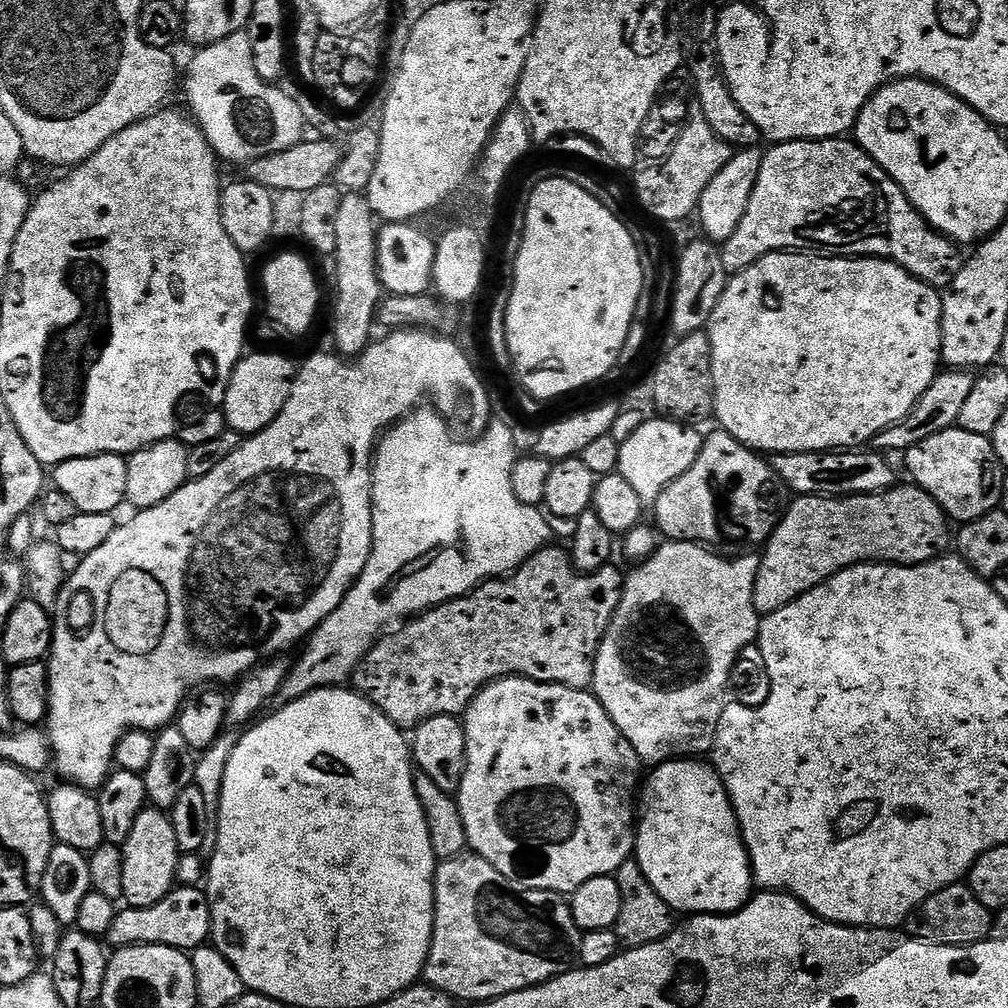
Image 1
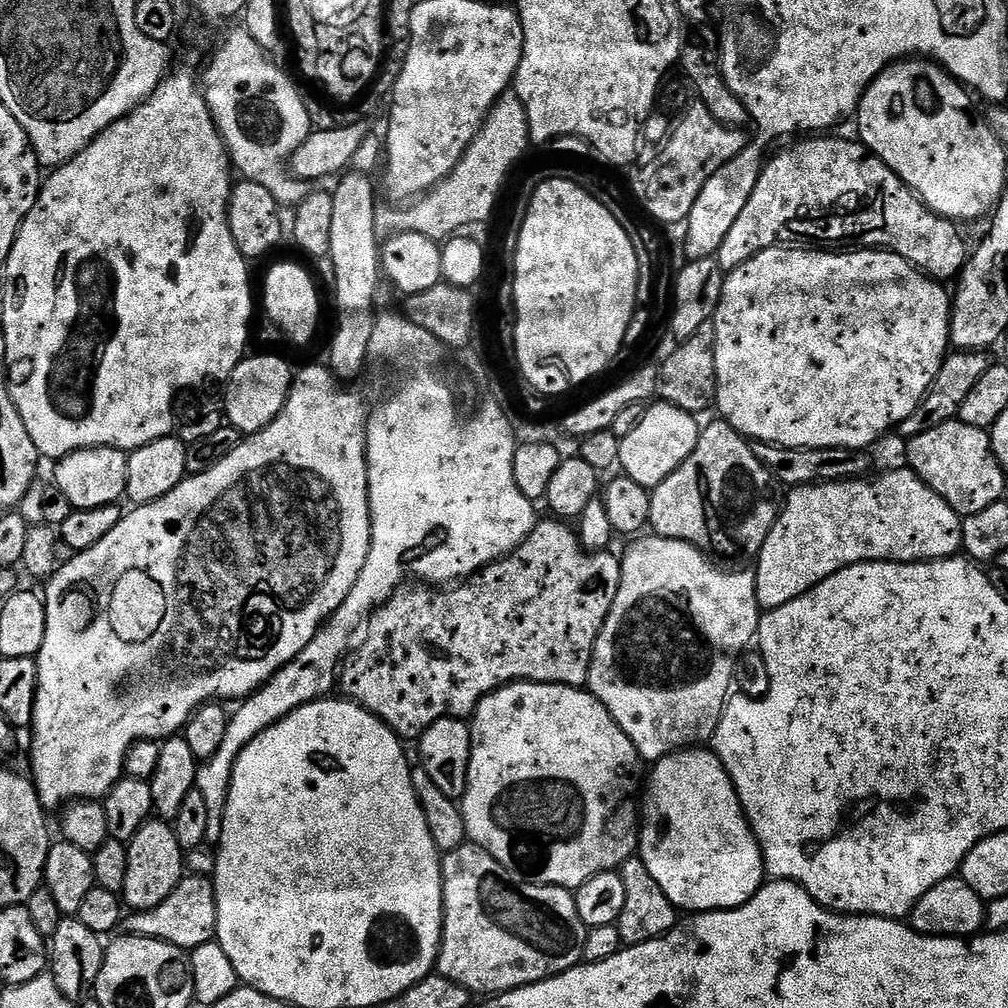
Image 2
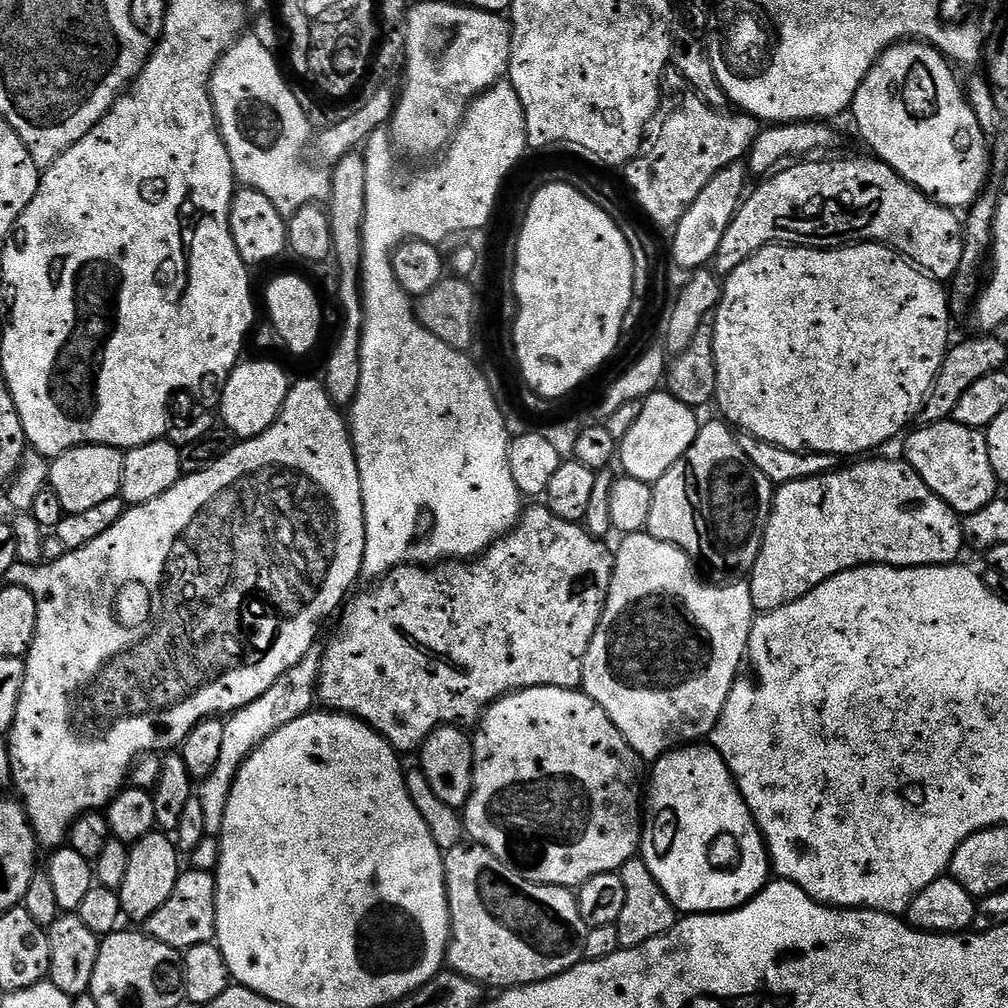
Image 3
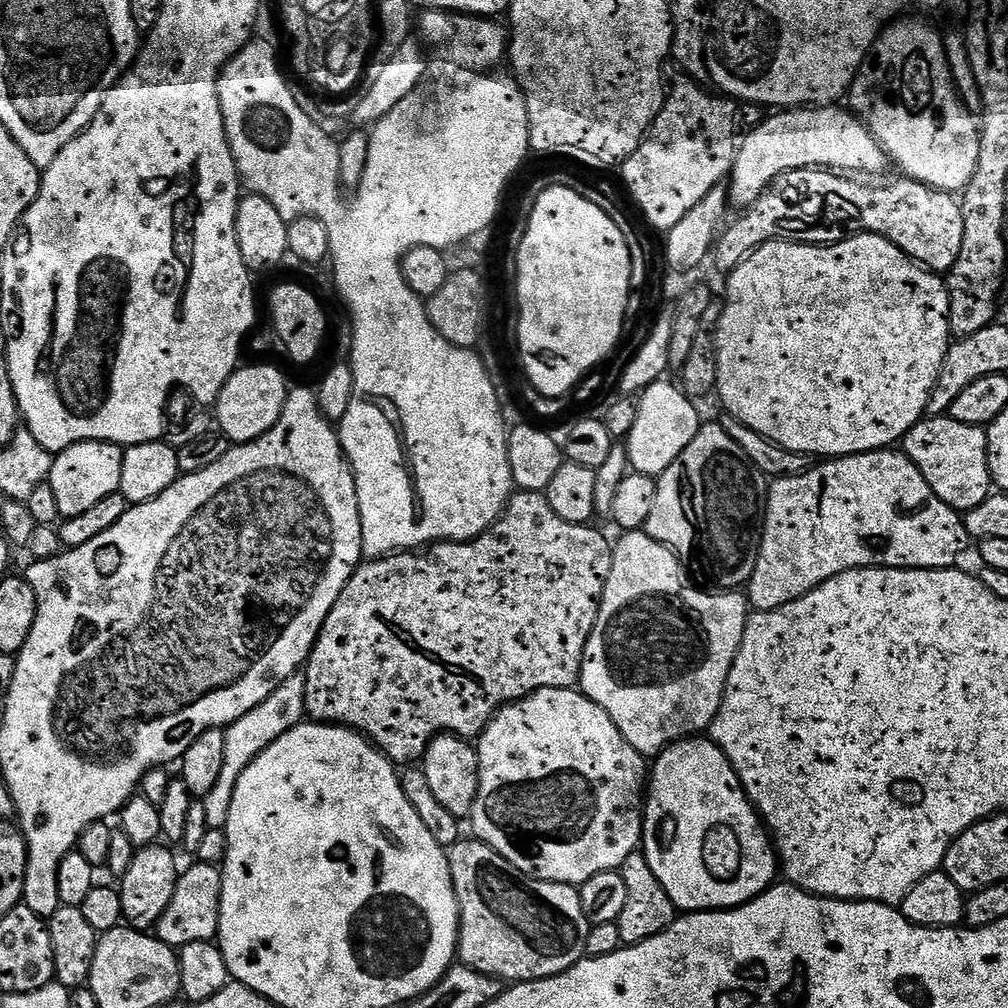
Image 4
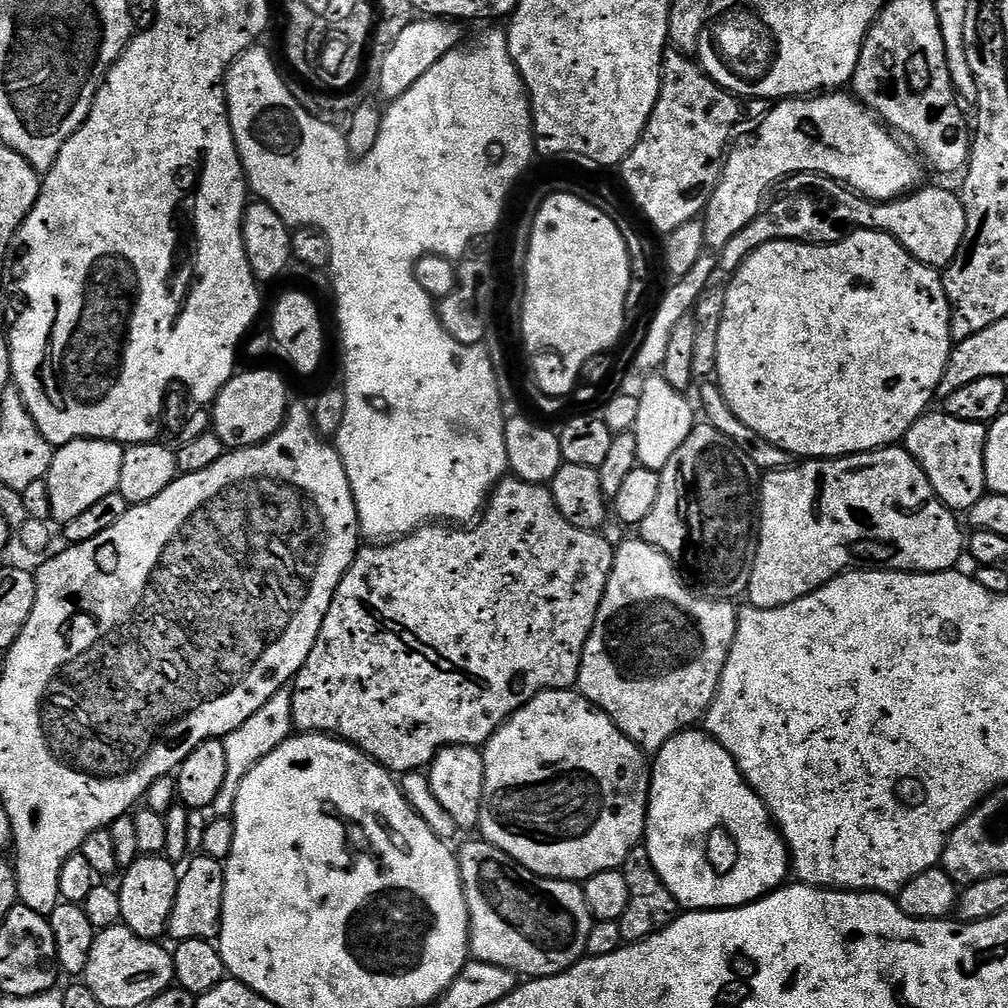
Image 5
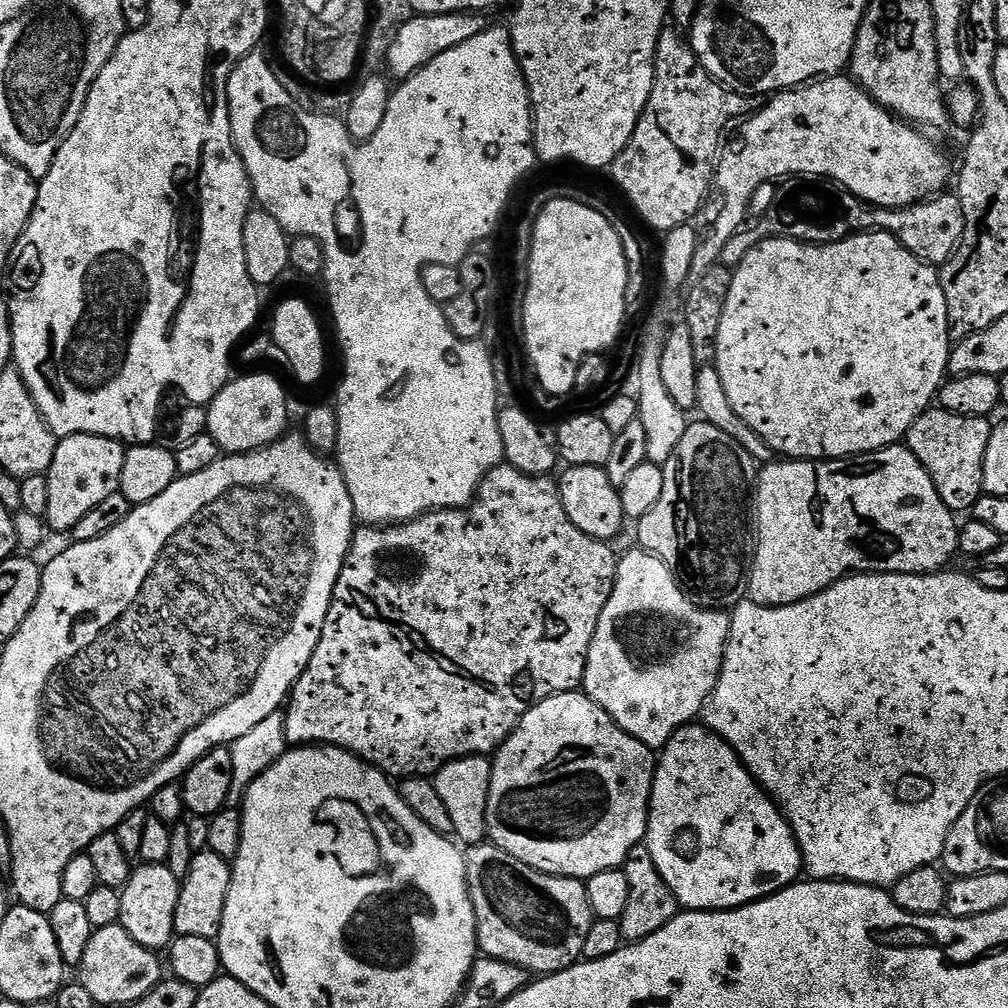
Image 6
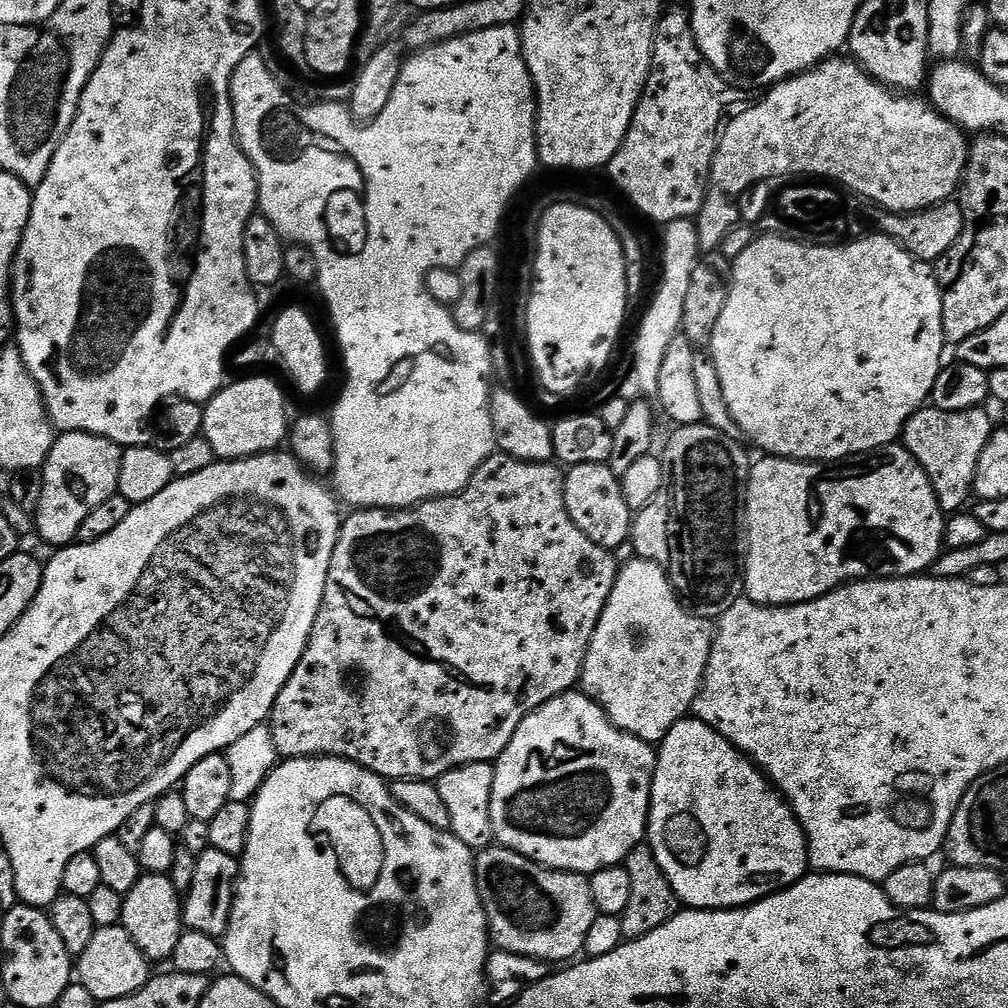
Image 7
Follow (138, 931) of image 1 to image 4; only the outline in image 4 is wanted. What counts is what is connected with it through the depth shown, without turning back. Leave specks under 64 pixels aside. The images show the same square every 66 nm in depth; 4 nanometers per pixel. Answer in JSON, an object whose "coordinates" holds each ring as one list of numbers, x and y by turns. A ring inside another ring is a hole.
{"coordinates":[[192,862,188,869,179,873,174,898,170,898,170,906,166,906,166,914,157,922,154,935,163,944,169,944,171,948,181,949,190,942,215,941,220,934,220,903,222,902,222,872,217,865]]}

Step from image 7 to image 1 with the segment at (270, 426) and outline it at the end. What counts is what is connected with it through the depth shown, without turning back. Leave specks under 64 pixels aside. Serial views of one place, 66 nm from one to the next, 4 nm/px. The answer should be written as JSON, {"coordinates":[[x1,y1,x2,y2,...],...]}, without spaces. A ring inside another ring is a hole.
{"coordinates":[[256,352,253,356,248,354,241,358,223,389,222,411,228,427,247,438,270,426,270,422,282,414,286,398,290,398,297,371,297,361,292,361,288,356,279,356,276,352]]}

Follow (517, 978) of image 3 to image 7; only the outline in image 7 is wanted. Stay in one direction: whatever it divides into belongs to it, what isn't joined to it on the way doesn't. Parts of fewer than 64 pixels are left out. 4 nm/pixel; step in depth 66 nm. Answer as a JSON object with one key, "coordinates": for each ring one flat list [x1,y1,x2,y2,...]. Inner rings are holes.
{"coordinates":[[499,846,479,849,474,859,476,885,488,919,488,934,491,943,499,951,522,954,545,962,553,962,552,960,572,962,583,953,586,934,598,915,594,906,594,894,590,894,590,882,585,873,559,872,556,868,545,868,544,865,536,864,514,850]]}

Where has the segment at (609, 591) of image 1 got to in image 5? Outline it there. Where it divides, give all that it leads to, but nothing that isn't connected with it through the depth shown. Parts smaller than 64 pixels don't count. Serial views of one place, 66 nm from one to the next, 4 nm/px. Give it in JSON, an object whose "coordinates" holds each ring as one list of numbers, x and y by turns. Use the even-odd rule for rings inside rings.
{"coordinates":[[511,474,505,475,504,479,492,489,482,515,475,521,472,527,449,526,444,522,433,522,431,524,425,524,422,528,417,528,416,531,410,533,409,536,402,536,391,542,380,542,375,546,364,546,357,551,355,558,352,559,352,565,348,567,346,574,342,578,342,582,338,582,338,590,330,602,330,610,322,622,322,630,314,642,314,650,310,650,310,658,306,658,302,670,297,674,294,683,291,685,292,722,301,733,323,734,325,736,335,736,342,739,346,741,346,743,355,746,358,750,362,750,374,762,378,762,383,768,388,769,388,771,393,774,419,772,427,769,429,765,431,765,433,758,437,756,443,748,449,748,455,744,471,744,473,746,483,746,487,744,488,739,491,738,502,725,506,724,518,709,529,704,539,692,568,690,579,681,580,663,582,662,584,647,588,641,588,636,592,633,592,627,596,621,596,615,600,609,600,603,604,597,604,591,606,590,608,579,612,573,612,567,614,566,614,558,616,557,614,544,611,544,606,537,600,536,604,534,601,534,599,531,587,532,578,526,574,526,570,522,566,522,566,518,562,518,562,514,554,502,551,487,543,484,531,484]]}

